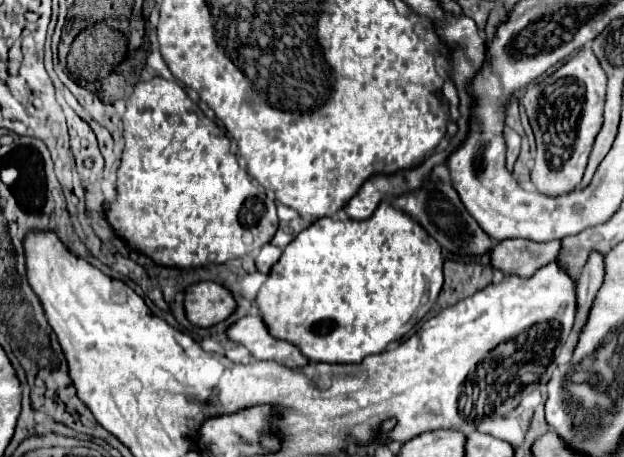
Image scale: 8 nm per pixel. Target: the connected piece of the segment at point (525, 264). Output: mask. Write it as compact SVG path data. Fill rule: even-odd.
M503 239L491 251L491 265L503 275L531 277L537 269L555 261L559 241L535 243L527 239Z

